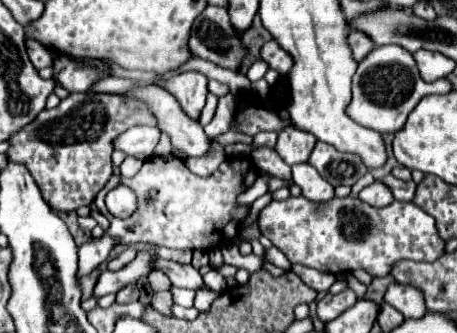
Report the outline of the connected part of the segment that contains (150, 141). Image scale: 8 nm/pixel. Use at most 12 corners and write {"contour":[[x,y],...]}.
{"contour":[[134,126],[114,140],[114,150],[150,158],[160,130]]}

